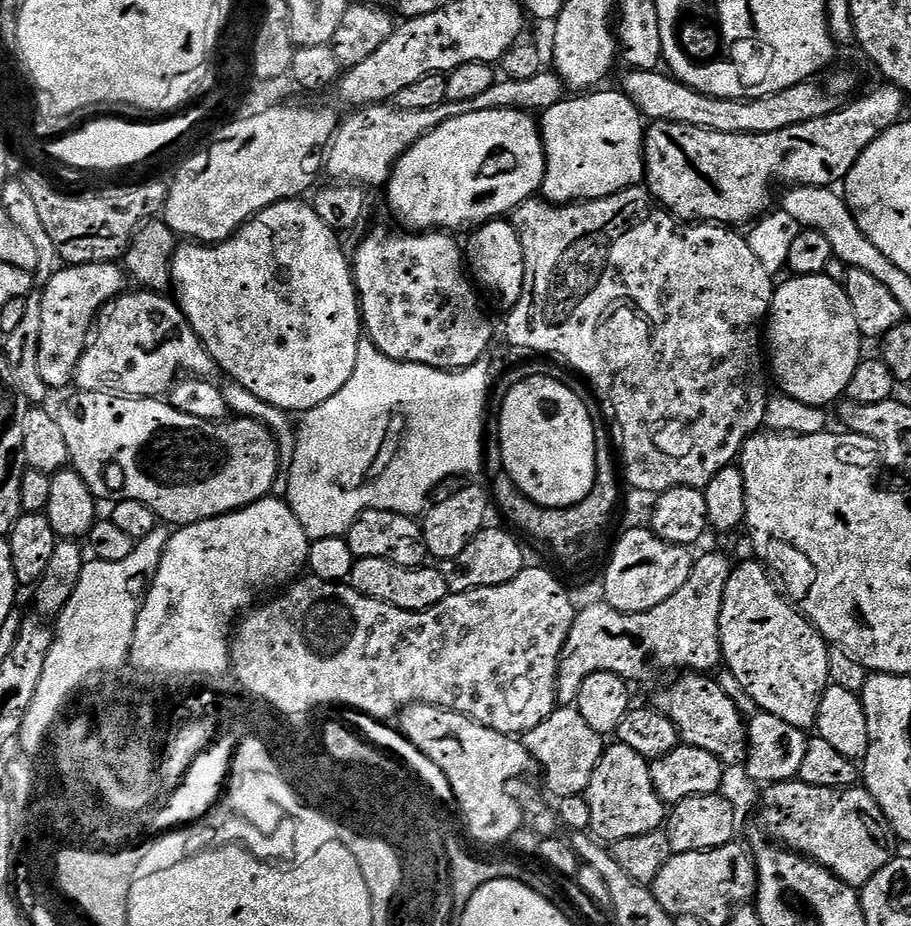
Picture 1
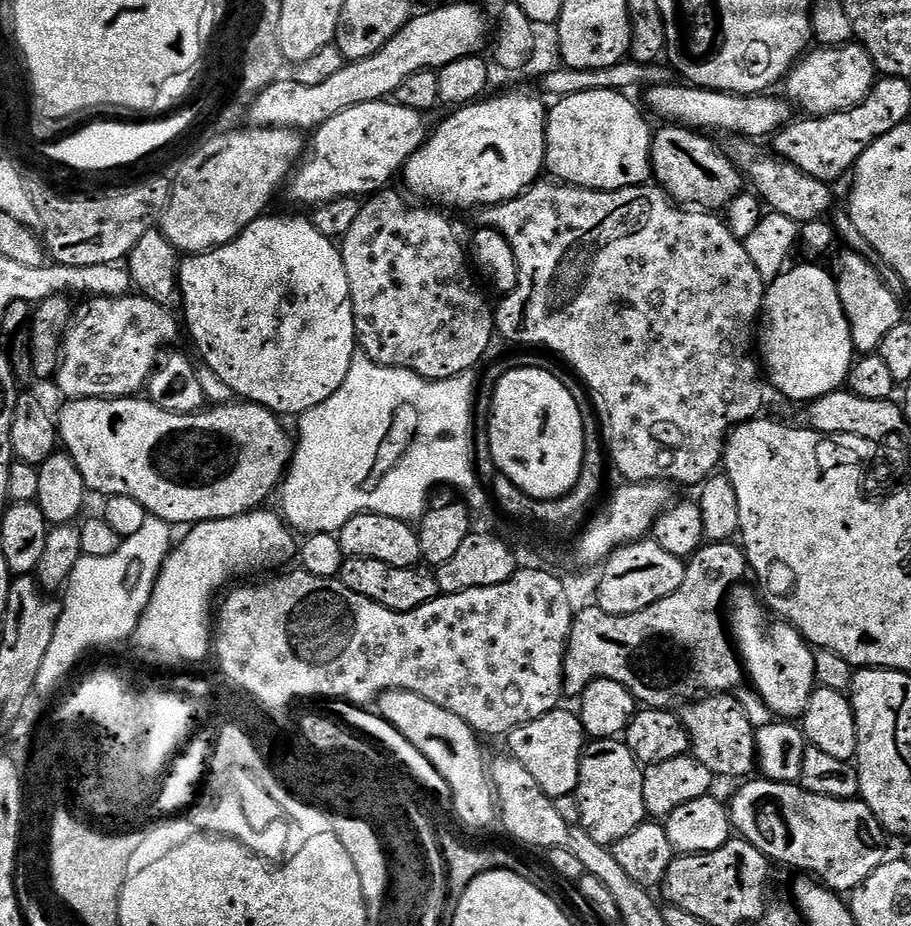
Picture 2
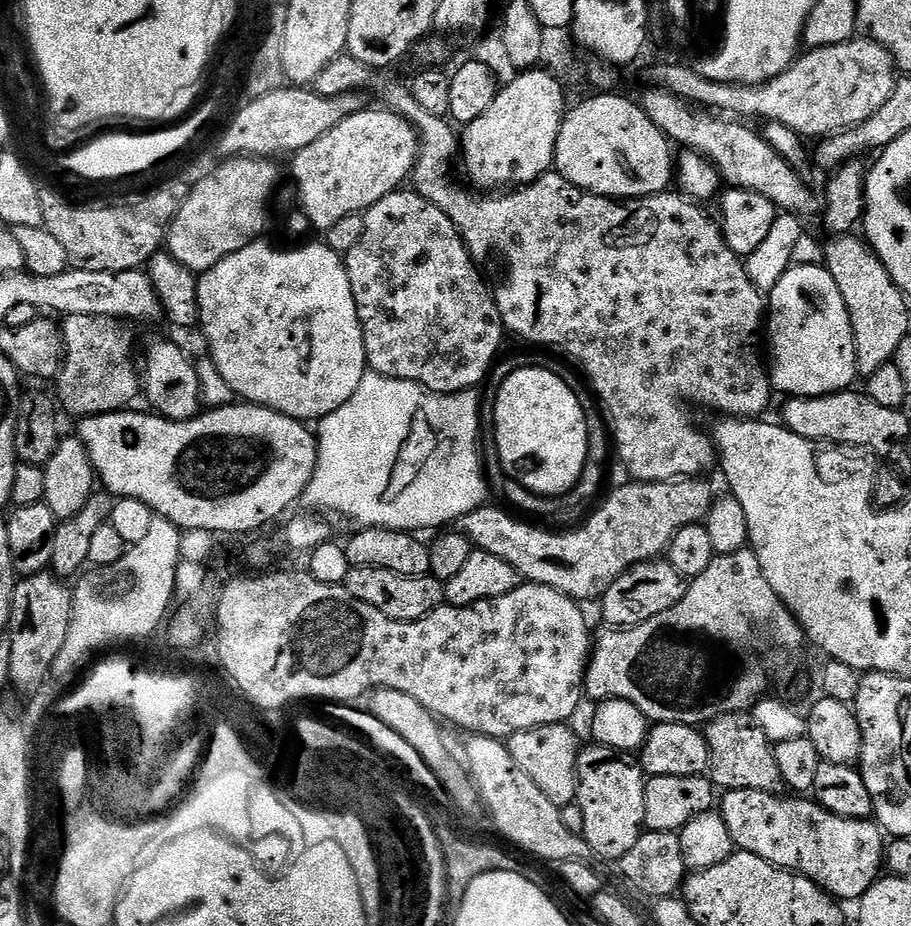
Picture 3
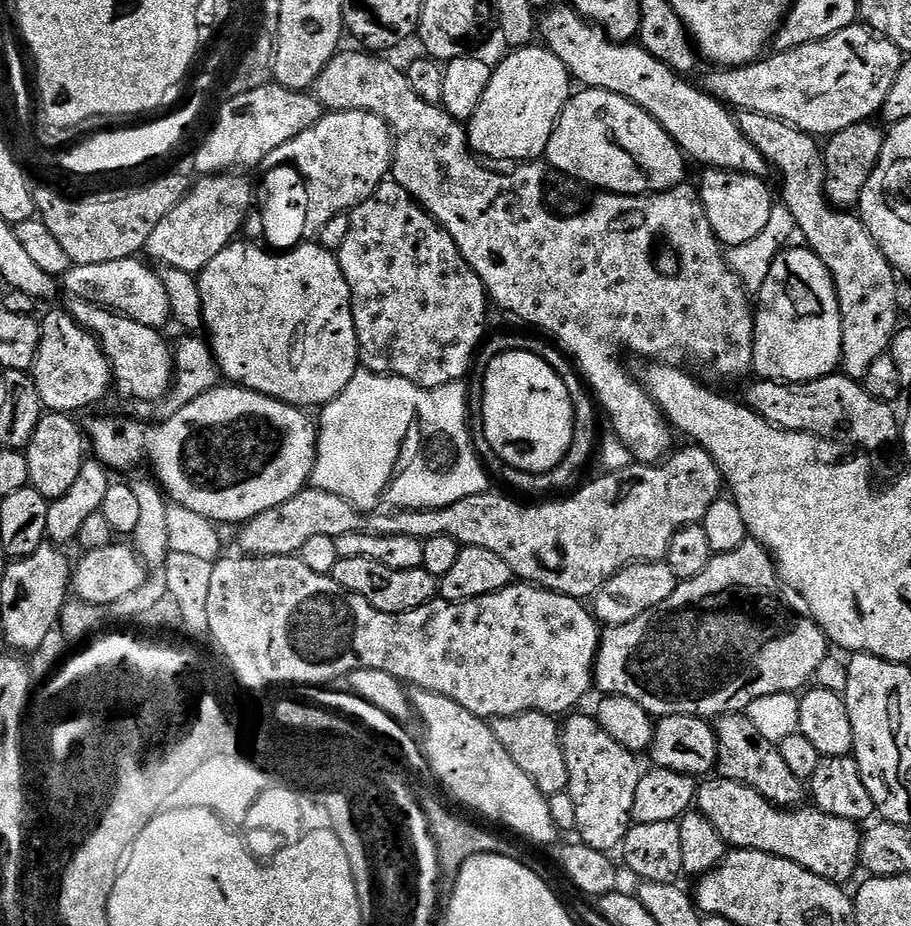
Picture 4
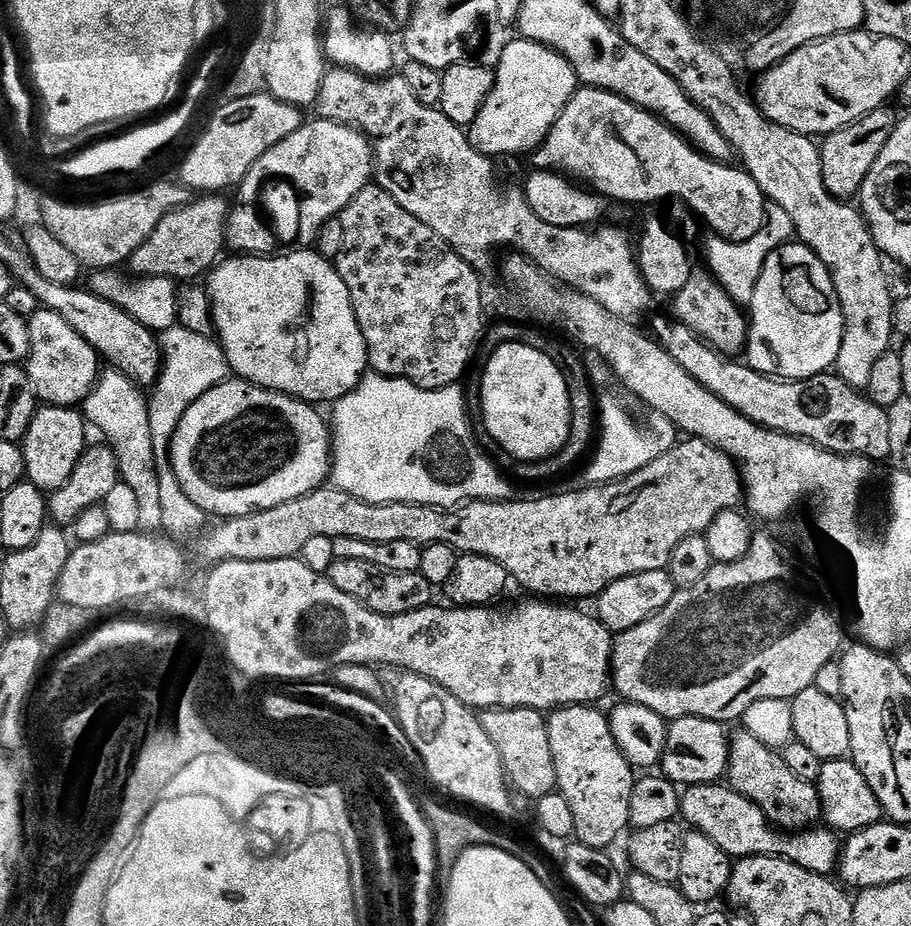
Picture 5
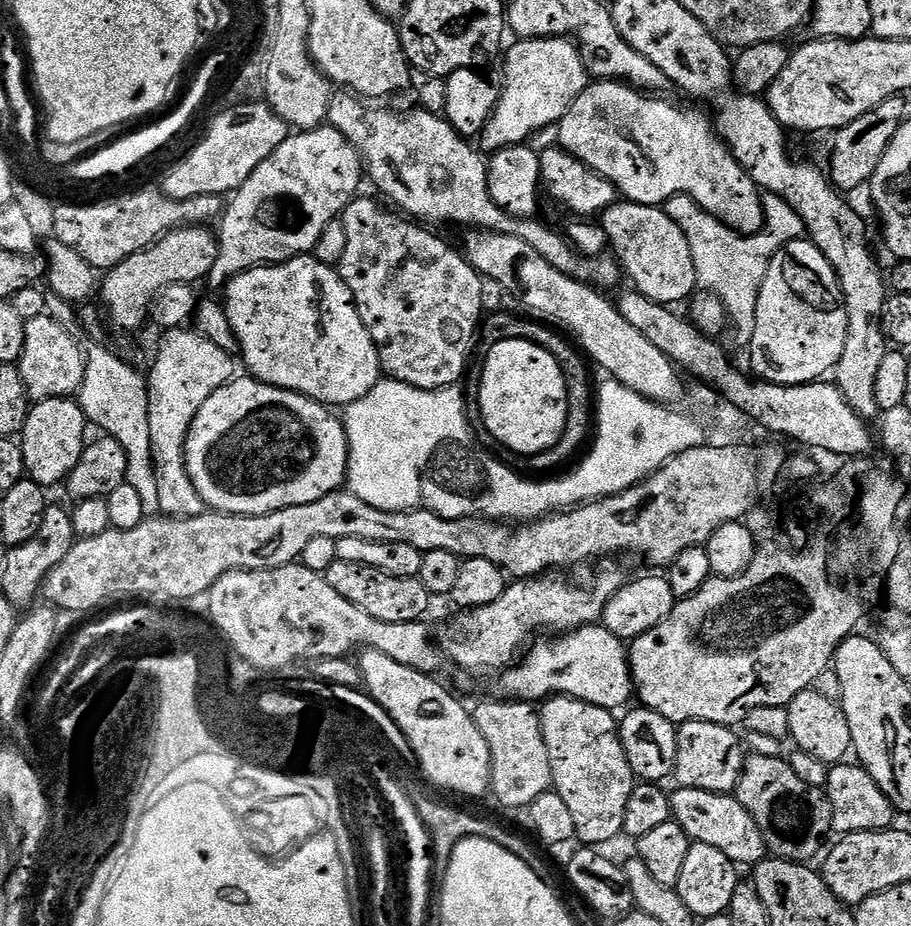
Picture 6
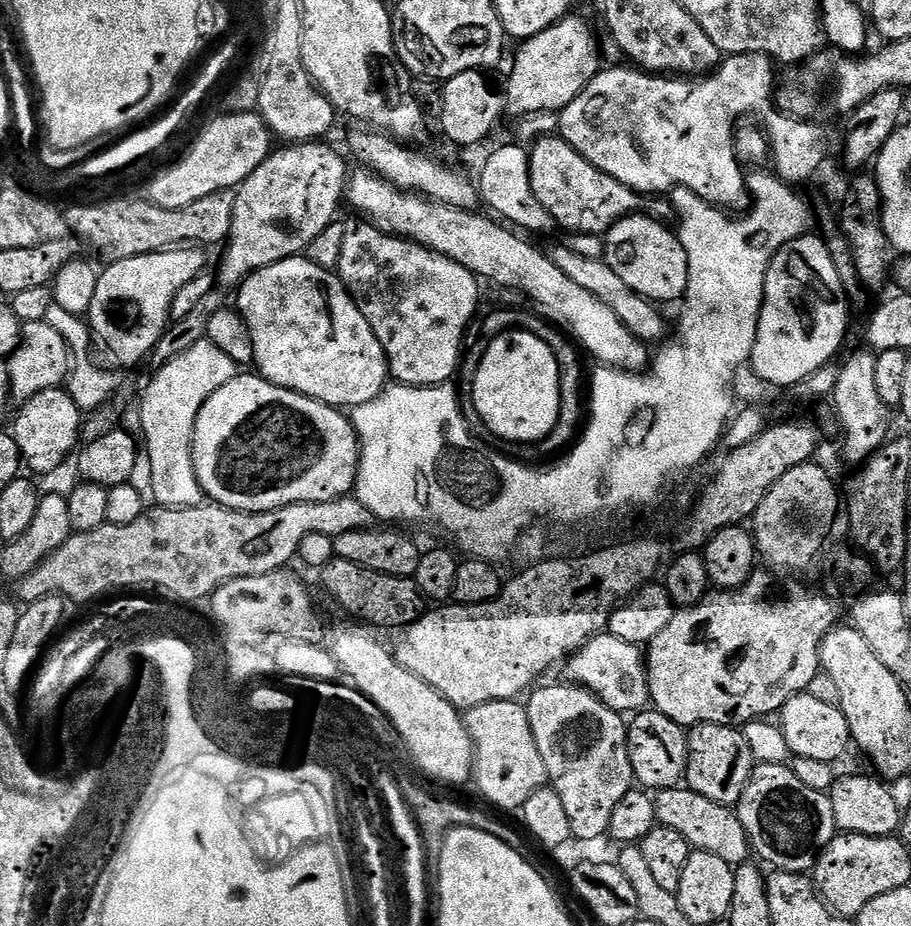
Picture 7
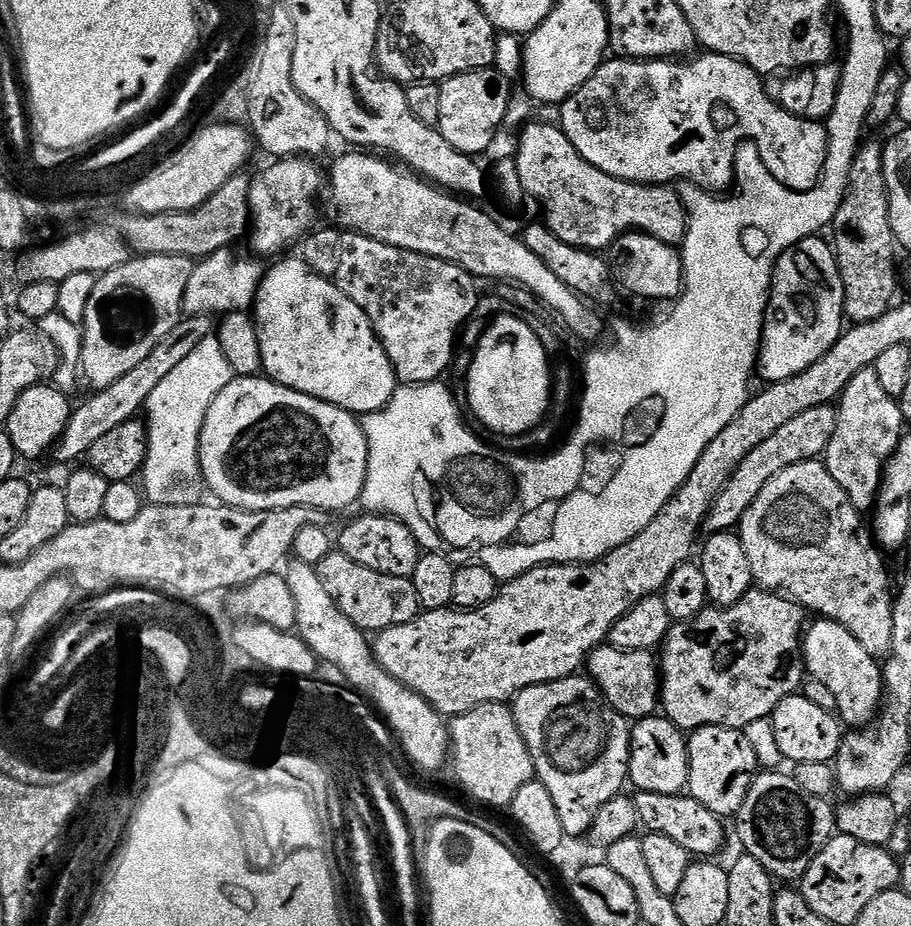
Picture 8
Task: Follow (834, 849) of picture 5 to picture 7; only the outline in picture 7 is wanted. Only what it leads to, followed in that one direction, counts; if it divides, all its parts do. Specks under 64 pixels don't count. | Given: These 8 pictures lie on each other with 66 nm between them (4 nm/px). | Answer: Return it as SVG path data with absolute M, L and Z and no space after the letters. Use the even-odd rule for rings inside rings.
M687 786L661 788L655 793L656 822L661 828L676 830L686 838L689 846L698 852L718 854L727 864L743 864L749 859L748 838L737 813L727 804L710 802L702 794L693 792Z

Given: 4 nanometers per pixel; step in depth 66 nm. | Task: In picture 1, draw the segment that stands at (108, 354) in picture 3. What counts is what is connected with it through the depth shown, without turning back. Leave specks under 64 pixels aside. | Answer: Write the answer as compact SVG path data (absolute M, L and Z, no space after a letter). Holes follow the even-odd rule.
M151 290L135 291L117 296L96 317L94 335L85 344L76 367L75 387L82 392L109 392L111 396L160 398L181 373L215 377L218 369L214 358L194 334L175 299L167 300L167 295Z

